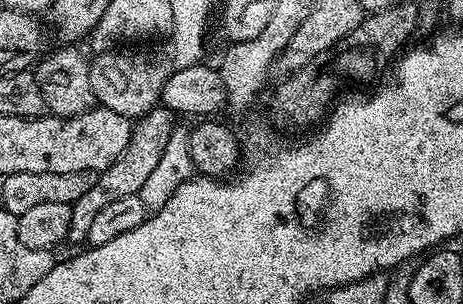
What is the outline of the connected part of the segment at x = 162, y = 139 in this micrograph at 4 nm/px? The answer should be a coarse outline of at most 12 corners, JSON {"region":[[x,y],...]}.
{"region":[[156,106],[127,150],[70,205],[70,243],[88,239],[108,203],[136,196],[163,158],[177,120]]}

